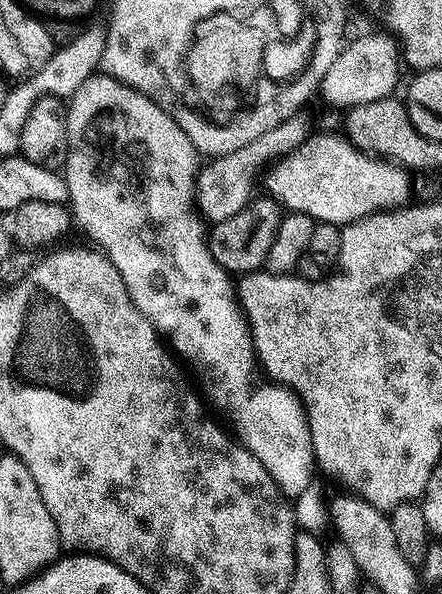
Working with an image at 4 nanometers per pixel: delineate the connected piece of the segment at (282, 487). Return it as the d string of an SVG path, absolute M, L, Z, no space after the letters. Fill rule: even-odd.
M96 75L85 79L85 83L81 83L81 87L77 87L77 91L70 97L66 111L67 164L63 166L61 172L69 187L67 199L74 224L78 228L80 225L96 241L92 242L111 260L113 267L117 267L117 271L121 275L121 283L125 283L125 291L129 291L129 299L133 299L137 311L141 311L141 315L145 315L145 319L149 319L149 323L159 333L160 338L184 362L187 360L191 364L192 371L199 376L200 386L198 385L198 388L201 390L202 396L208 402L211 400L227 416L228 422L226 421L226 424L233 430L234 436L257 458L261 467L265 467L265 471L269 471L269 475L273 475L273 479L279 484L279 490L282 491L284 497L288 499L299 497L301 491L305 491L305 487L312 485L314 477L311 476L317 473L307 413L303 409L302 401L287 386L268 379L261 372L261 366L255 355L255 345L251 341L251 329L247 325L247 316L243 313L242 306L239 305L232 274L222 269L213 259L209 244L209 229L197 208L196 182L201 168L201 155L193 147L189 135L185 135L185 131L181 131L181 127L176 121L165 111L161 111L161 107L157 107L157 103L153 103L153 99L141 95L133 87L106 75Z

